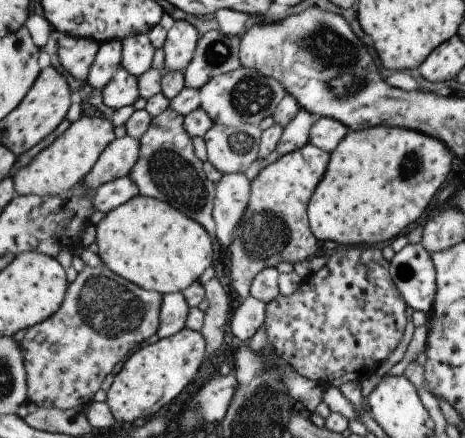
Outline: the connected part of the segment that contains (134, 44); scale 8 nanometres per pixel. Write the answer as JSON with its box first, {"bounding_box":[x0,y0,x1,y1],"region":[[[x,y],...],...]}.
{"bounding_box":[120,34,155,77],"region":[[[146,34],[124,37],[120,41],[120,47],[120,66],[130,75],[138,77],[150,68],[150,61],[152,61],[155,49],[150,45]]]}

